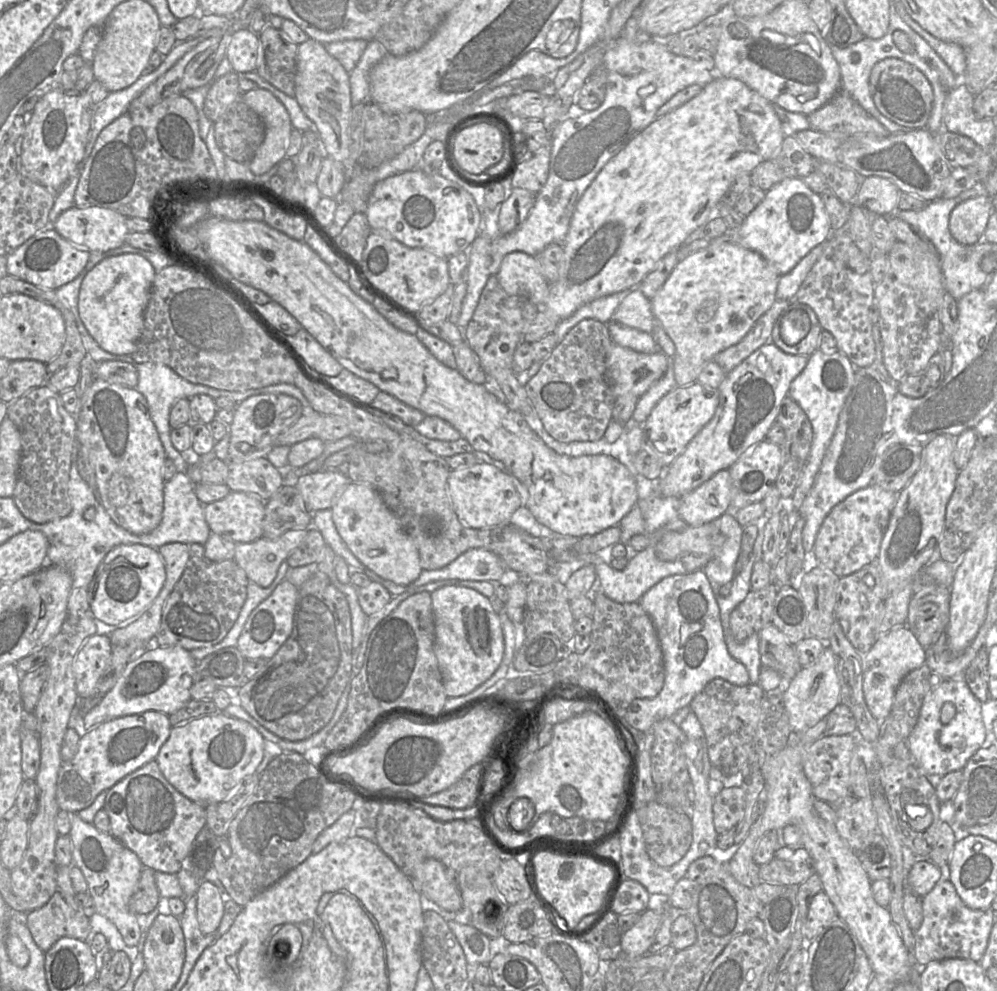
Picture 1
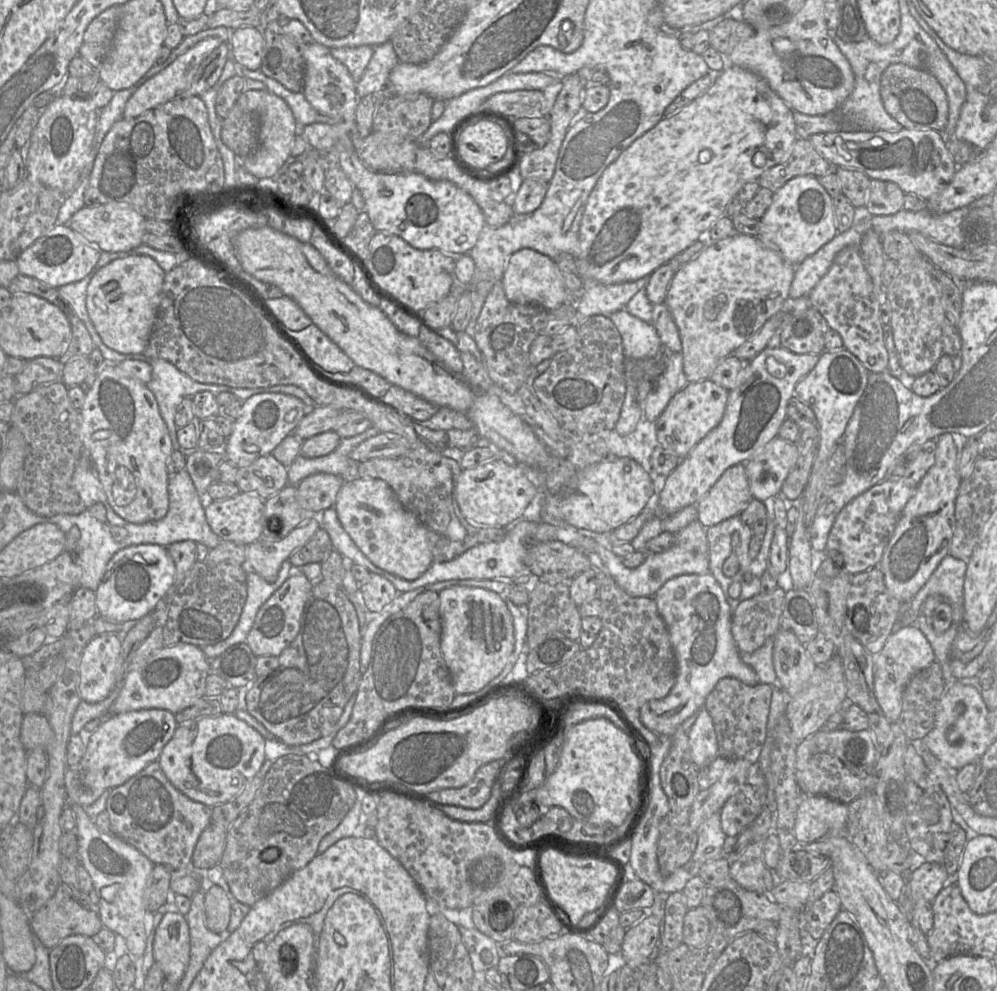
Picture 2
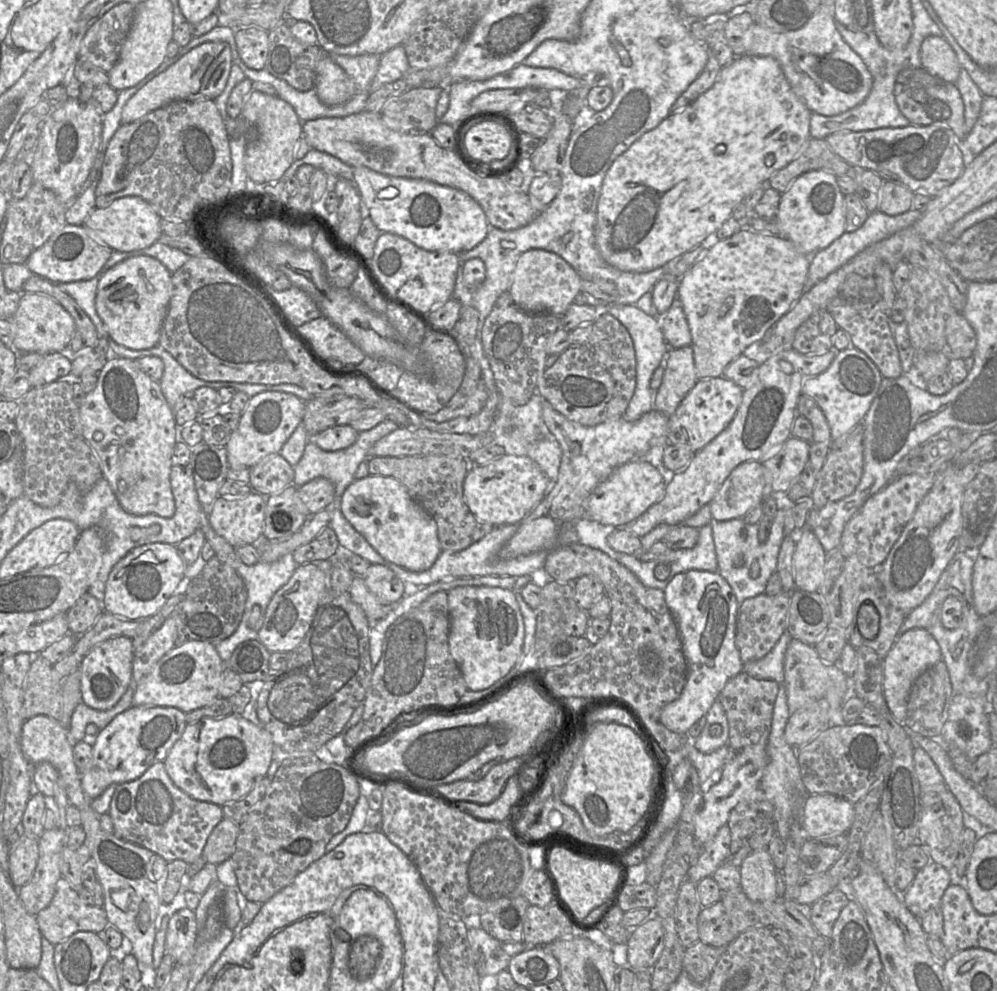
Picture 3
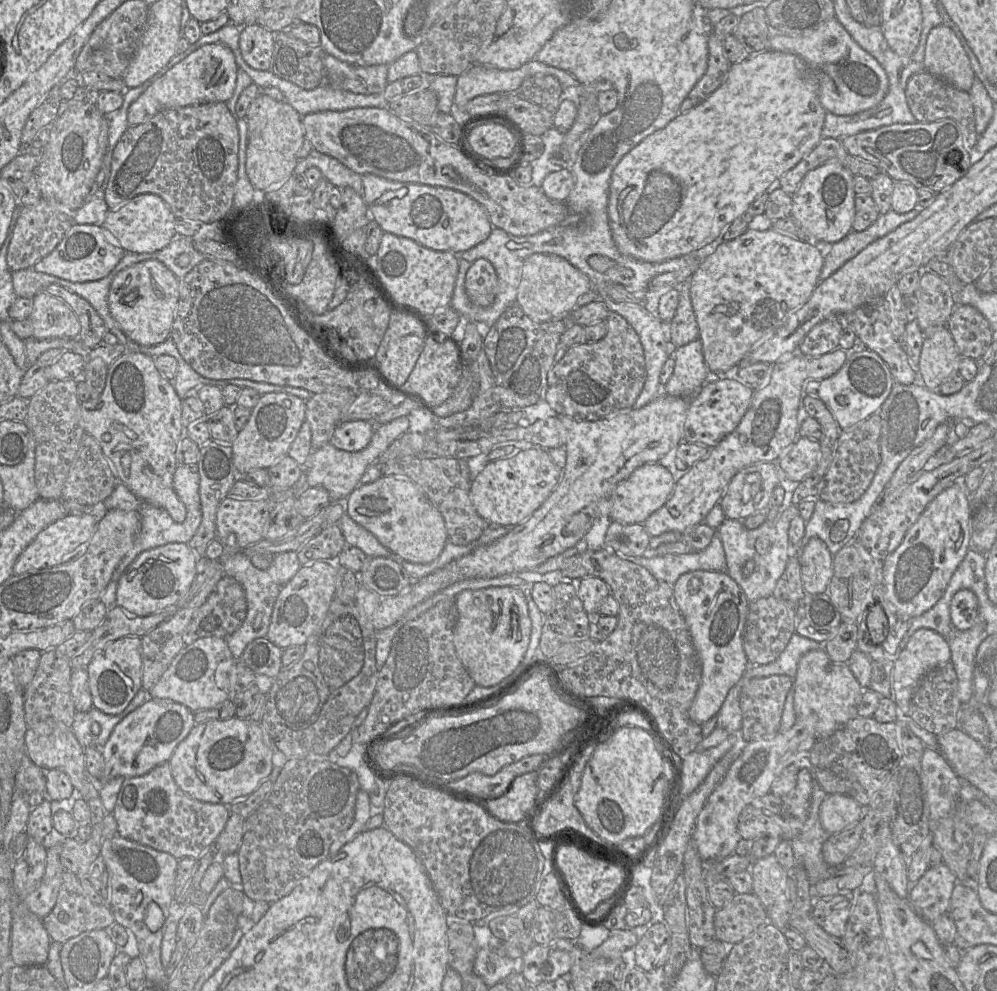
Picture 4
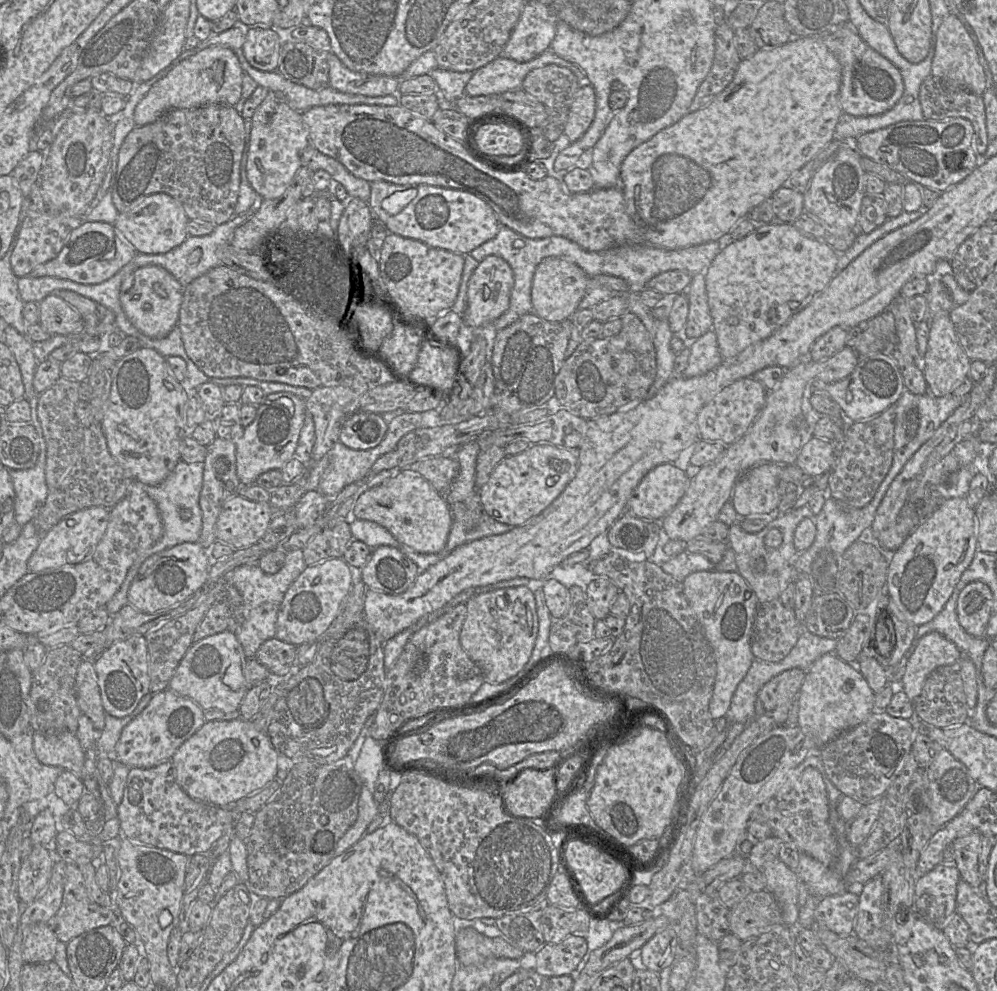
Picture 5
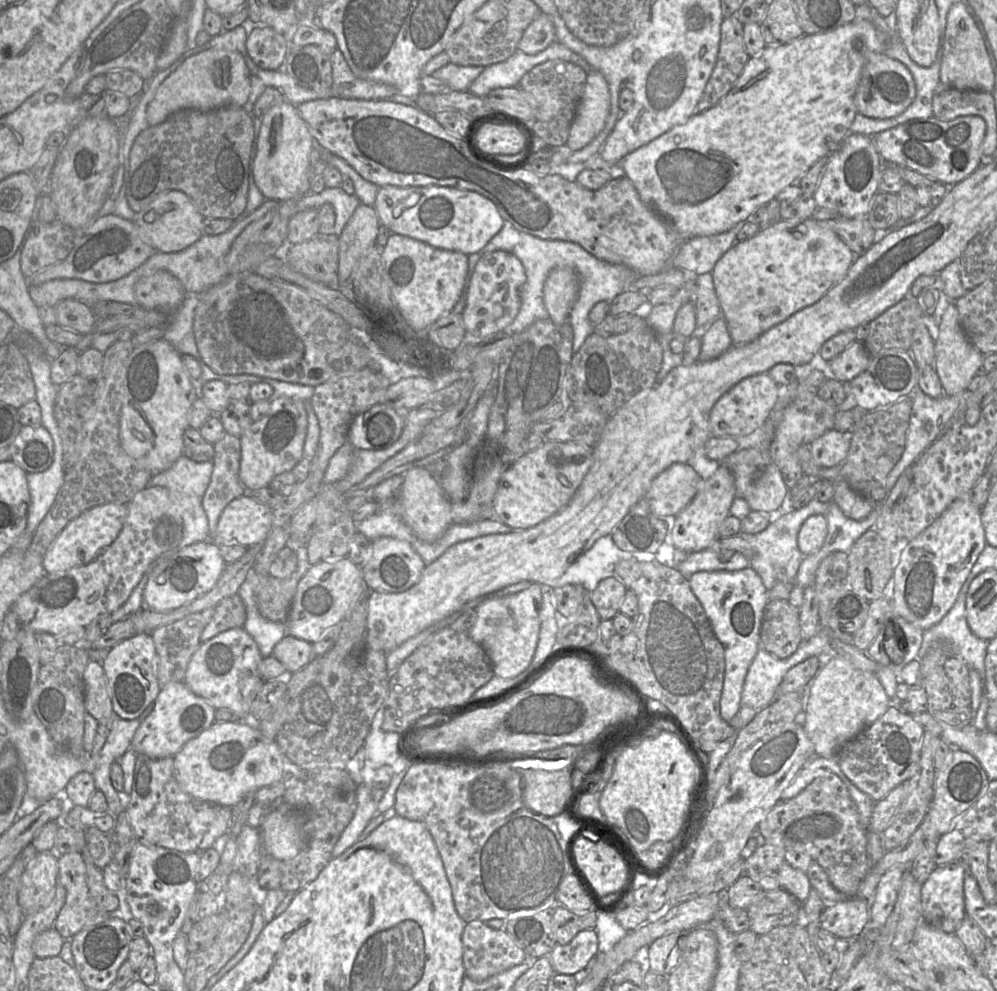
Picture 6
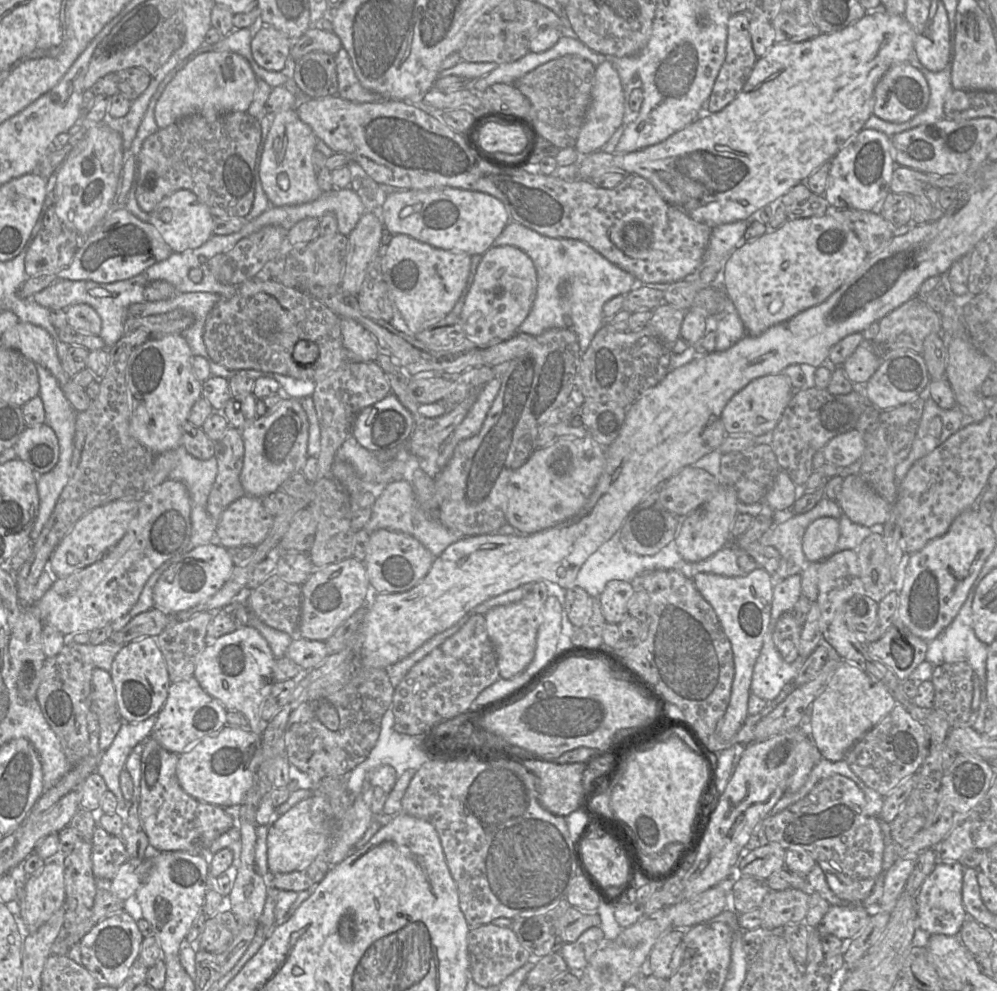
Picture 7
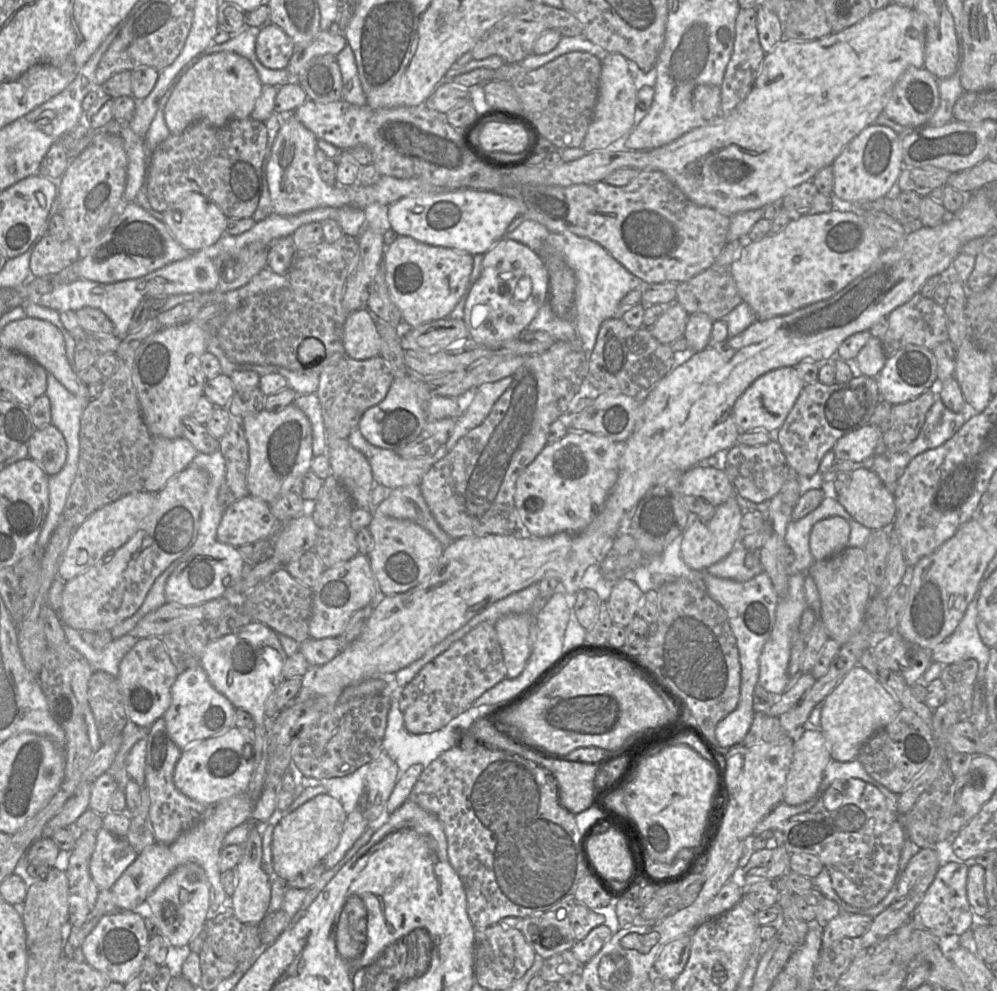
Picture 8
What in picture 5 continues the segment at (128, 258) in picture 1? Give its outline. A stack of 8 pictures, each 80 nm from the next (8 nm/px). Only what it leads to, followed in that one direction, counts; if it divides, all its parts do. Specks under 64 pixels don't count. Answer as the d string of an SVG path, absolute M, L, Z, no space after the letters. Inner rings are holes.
M149 265L138 268L122 281L119 299L130 323L143 335L159 339L178 323L183 287L166 269Z

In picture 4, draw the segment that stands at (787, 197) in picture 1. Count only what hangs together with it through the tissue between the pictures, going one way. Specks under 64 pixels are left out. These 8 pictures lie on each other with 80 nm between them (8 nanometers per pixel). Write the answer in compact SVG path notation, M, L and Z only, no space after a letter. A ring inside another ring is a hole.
M829 162L809 171L792 195L791 217L795 218L804 231L825 251L827 247L842 240L852 232L855 216L854 175L838 162Z

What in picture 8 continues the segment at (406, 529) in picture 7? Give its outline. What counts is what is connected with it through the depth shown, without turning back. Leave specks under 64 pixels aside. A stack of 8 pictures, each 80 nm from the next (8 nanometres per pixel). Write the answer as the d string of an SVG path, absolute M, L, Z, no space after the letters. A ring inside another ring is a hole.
M419 485L392 489L389 496L372 511L375 516L411 520L431 533L444 547L453 541L433 517Z

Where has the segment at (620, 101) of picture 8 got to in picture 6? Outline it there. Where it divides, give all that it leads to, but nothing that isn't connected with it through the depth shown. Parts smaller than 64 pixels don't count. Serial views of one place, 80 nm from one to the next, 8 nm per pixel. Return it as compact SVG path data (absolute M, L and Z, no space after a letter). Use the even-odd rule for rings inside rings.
M590 70L567 141L572 151L588 145L604 129L610 104L607 80L601 72Z

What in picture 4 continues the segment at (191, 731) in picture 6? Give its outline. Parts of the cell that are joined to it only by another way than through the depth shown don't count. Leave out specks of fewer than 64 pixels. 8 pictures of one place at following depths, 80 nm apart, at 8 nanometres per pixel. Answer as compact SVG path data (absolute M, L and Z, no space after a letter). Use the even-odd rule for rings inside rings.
M150 697L115 726L102 748L105 768L101 783L116 777L126 779L143 776L156 766L168 762L177 745L187 737L195 725L194 712L185 705Z

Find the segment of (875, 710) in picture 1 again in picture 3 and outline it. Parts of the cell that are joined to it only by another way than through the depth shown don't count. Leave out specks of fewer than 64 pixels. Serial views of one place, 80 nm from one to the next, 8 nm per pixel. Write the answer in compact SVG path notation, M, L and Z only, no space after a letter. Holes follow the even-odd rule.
M913 628L900 635L884 656L883 692L886 704L900 725L905 726L907 701L914 681L929 667L942 660L938 642L926 628Z

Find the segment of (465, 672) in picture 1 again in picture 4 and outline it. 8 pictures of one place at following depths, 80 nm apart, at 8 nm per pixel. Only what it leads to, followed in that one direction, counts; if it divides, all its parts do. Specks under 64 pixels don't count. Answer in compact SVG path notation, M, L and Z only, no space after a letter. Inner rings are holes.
M492 587L466 590L455 597L458 620L454 646L476 686L496 686L510 677L521 663L531 636L531 619L525 589Z

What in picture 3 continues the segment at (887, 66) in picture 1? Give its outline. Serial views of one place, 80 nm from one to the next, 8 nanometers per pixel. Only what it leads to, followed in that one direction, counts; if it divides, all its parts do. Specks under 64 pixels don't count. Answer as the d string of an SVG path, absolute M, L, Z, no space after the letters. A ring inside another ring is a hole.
M922 67L902 70L894 84L894 99L900 112L910 121L911 125L931 125L942 122L950 127L958 139L964 139L969 131L966 129L964 103L957 87L952 83L944 81L938 76L929 74Z

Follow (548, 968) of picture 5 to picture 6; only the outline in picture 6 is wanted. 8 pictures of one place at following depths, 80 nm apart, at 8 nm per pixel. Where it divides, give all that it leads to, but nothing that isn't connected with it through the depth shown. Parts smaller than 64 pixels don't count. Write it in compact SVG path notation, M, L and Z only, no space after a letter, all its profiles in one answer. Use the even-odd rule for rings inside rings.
M594 929L578 932L566 944L556 945L548 957L555 974L574 975L585 968L598 952L598 937Z

